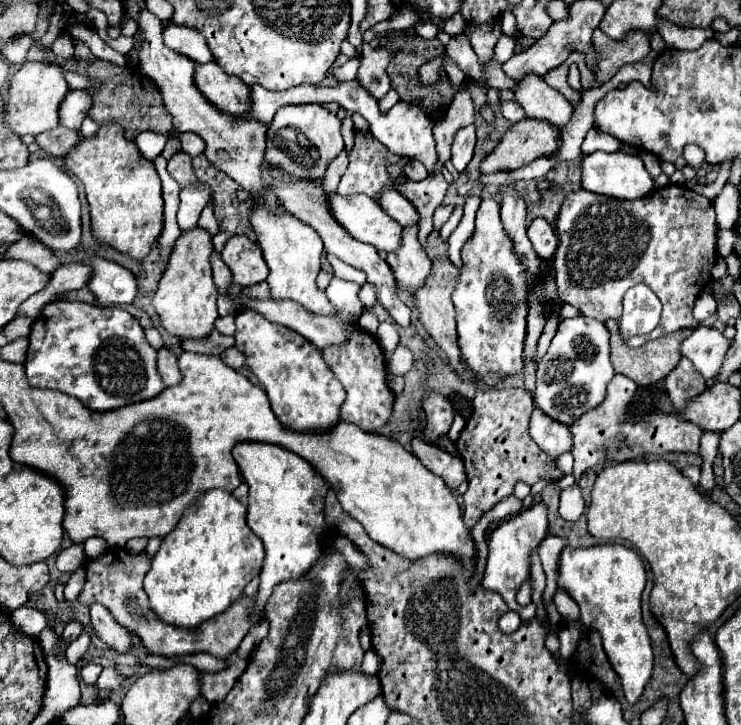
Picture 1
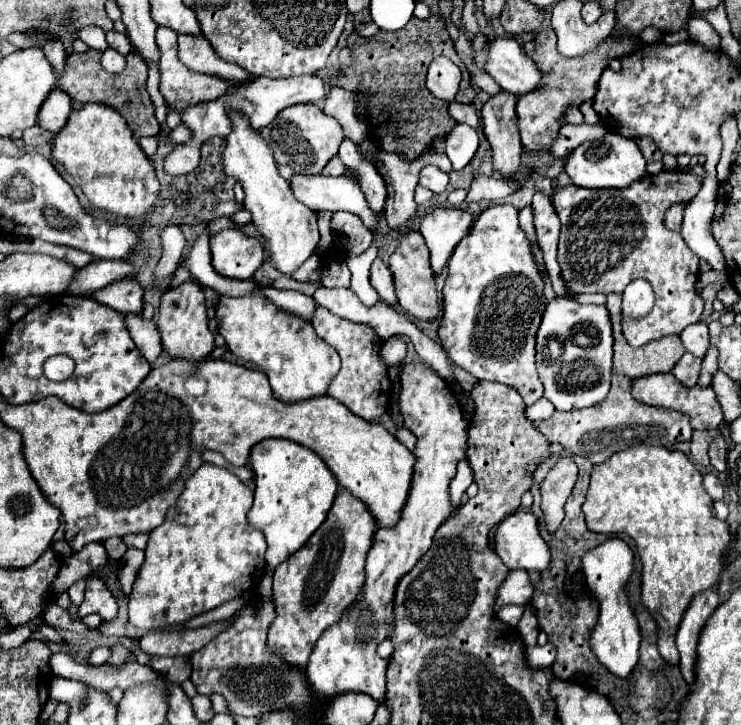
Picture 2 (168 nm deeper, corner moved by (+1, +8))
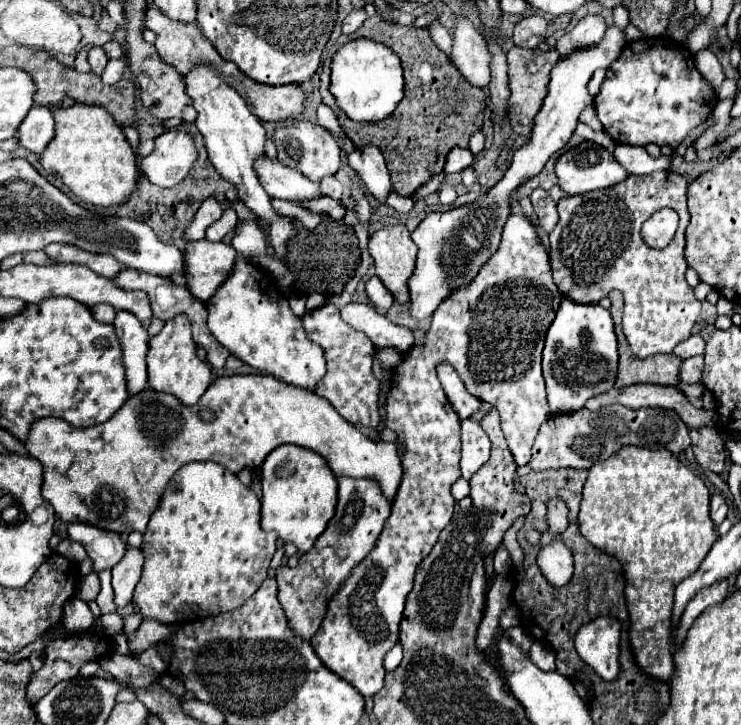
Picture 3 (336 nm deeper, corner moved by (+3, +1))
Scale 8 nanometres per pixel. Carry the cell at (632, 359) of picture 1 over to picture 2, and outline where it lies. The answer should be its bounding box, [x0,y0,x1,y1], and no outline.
[607,294,685,378]

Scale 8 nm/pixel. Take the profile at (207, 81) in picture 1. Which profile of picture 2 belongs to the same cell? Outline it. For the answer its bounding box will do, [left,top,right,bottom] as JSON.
[157,30,227,112]

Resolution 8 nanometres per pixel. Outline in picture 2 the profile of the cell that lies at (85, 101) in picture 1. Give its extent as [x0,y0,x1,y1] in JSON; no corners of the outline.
[37,88,71,132]

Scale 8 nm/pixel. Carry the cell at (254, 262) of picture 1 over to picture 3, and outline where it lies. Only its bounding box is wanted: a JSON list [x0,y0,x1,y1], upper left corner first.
[185,239,237,301]

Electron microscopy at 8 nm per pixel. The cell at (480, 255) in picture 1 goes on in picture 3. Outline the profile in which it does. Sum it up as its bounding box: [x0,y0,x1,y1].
[311,215,563,697]

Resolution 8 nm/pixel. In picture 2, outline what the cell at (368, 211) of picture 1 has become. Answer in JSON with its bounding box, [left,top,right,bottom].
[291,174,377,228]

